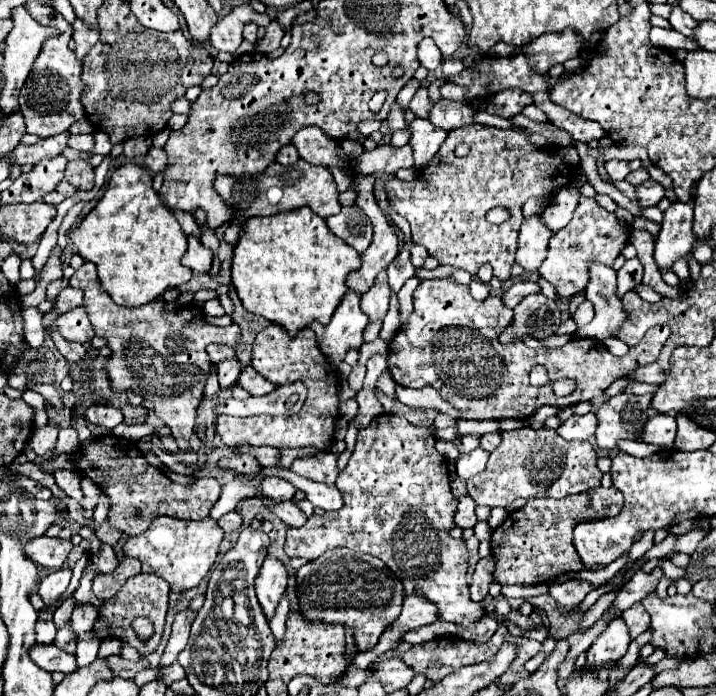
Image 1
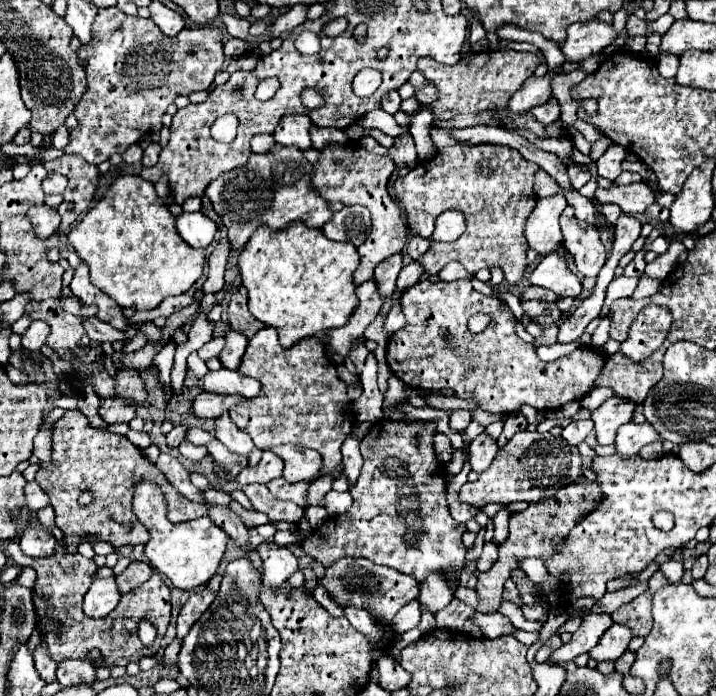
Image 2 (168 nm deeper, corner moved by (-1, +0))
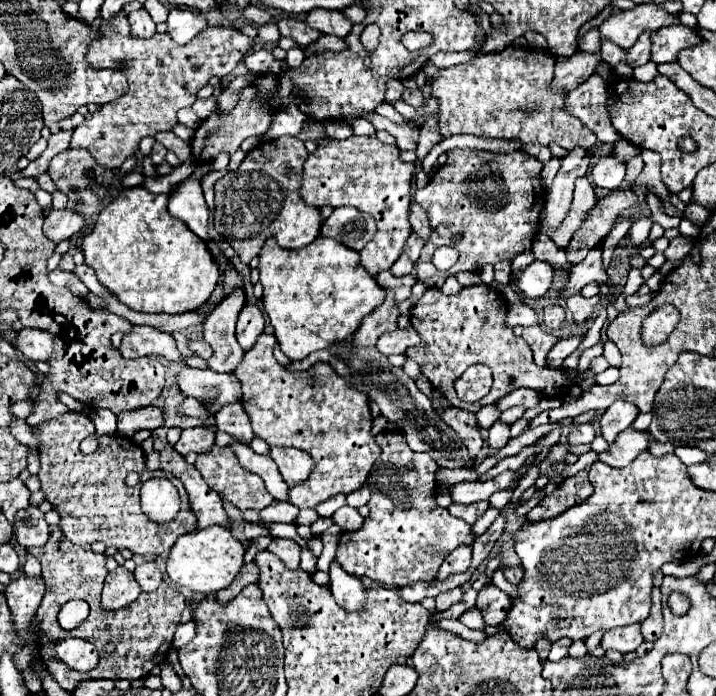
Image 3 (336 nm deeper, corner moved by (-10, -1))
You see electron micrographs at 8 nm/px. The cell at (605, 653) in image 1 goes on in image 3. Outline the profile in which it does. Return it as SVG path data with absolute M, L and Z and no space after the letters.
M631 624L631 626L619 626L619 628L607 630L607 634L601 640L601 648L619 650L621 654L627 654L627 652L635 652L641 642L643 642L643 636L639 632L639 626Z

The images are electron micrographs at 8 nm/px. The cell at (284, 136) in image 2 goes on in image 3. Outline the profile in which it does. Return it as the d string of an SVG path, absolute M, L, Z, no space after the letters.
M289 104L283 112L277 112L265 138L275 140L281 136L297 136L303 130L305 120L307 120L307 116L303 116L303 112L299 112L299 108L295 108L295 104Z

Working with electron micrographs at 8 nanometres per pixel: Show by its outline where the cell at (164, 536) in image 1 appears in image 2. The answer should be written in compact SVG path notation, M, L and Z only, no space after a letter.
M142 479L134 487L132 505L134 505L132 507L134 515L150 533L150 541L144 547L144 555L148 557L148 561L152 563L152 567L158 573L162 573L170 579L170 583L174 587L194 591L196 587L208 583L216 575L216 569L222 561L222 555L224 555L226 543L228 543L226 533L220 527L210 523L210 519L206 519L206 517L188 521L188 523L180 523L180 525L170 523L166 517L168 509L166 509L164 493L156 483L152 483L148 479Z

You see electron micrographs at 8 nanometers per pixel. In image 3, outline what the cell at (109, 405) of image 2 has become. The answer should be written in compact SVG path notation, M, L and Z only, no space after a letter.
M143 406L135 410L125 410L117 416L117 432L123 438L131 438L137 430L155 430L163 424L163 412L155 406Z

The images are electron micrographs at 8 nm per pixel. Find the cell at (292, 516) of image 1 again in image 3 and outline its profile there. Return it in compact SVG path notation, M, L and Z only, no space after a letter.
M273 500L259 514L261 514L263 522L293 522L297 518L297 514L299 514L299 508L295 508L291 502Z

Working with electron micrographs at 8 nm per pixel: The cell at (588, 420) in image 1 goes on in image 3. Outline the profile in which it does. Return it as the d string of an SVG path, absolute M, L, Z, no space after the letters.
M579 424L579 426L575 426L575 428L569 432L567 442L569 442L571 446L575 446L575 444L591 444L593 438L595 438L595 428L593 428L593 424Z

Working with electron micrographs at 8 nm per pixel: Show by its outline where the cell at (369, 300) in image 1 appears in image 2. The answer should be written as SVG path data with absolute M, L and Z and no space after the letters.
M396 253L396 255L384 259L376 267L374 279L376 279L378 287L380 287L380 295L382 297L388 297L388 295L392 295L396 291L396 277L398 277L398 273L402 269L402 259L404 259L404 255Z

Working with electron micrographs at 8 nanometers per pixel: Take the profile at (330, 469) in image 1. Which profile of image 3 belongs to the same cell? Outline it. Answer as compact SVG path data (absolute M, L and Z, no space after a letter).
M275 446L271 448L269 456L277 462L279 472L289 486L303 484L315 468L315 460L311 460L311 456L307 456L307 452L299 448L277 448Z

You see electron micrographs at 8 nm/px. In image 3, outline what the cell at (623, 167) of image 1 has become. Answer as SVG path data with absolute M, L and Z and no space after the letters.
M603 158L599 162L595 162L593 170L593 186L599 188L607 188L607 190L617 190L623 184L623 176L625 176L625 164L615 160L615 158Z

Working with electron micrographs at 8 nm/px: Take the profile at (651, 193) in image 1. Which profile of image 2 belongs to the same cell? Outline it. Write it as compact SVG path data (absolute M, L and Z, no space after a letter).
M634 183L634 185L614 185L612 189L596 189L596 197L602 203L616 203L622 213L626 215L642 215L654 201L656 195L646 183Z

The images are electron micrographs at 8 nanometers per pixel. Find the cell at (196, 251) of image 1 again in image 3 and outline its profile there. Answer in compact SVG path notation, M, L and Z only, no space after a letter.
M183 180L177 192L169 194L169 214L187 224L187 228L201 240L209 240L209 208L203 200L201 184L197 180Z

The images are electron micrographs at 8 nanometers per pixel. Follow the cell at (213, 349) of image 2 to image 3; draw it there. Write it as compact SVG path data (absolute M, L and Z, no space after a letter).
M193 340L193 342L189 342L189 348L199 356L199 358L211 358L211 354L213 354L213 350L211 350L211 346L207 344L207 342L197 342L197 340Z

